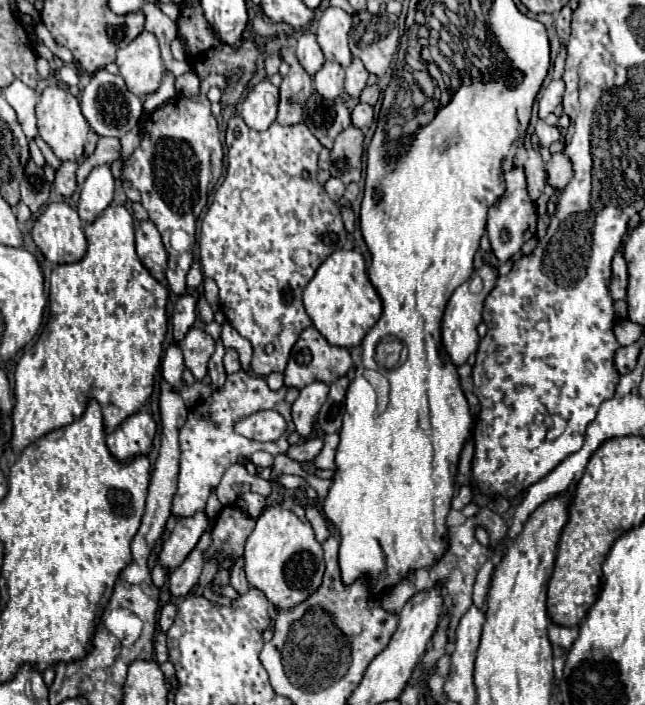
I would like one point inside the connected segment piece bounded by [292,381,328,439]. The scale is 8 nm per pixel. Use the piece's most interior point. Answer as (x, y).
(304, 409)

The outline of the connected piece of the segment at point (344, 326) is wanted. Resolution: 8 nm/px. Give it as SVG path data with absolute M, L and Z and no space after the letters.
M334 251L316 271L312 281L304 289L304 307L310 315L314 327L336 347L358 347L362 345L366 333L374 327L382 315L382 301L372 287L366 265L356 251Z

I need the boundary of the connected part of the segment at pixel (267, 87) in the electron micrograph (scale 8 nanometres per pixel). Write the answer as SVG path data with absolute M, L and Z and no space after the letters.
M270 81L258 83L242 103L242 119L250 129L266 131L274 119L278 109L278 87Z

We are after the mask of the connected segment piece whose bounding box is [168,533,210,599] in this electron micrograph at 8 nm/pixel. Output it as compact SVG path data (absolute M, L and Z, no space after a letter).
M204 533L202 539L198 541L198 545L194 547L194 551L186 557L186 561L168 575L168 589L174 599L186 597L198 583L198 577L204 567L202 551L206 549L206 545L210 545L210 533Z

